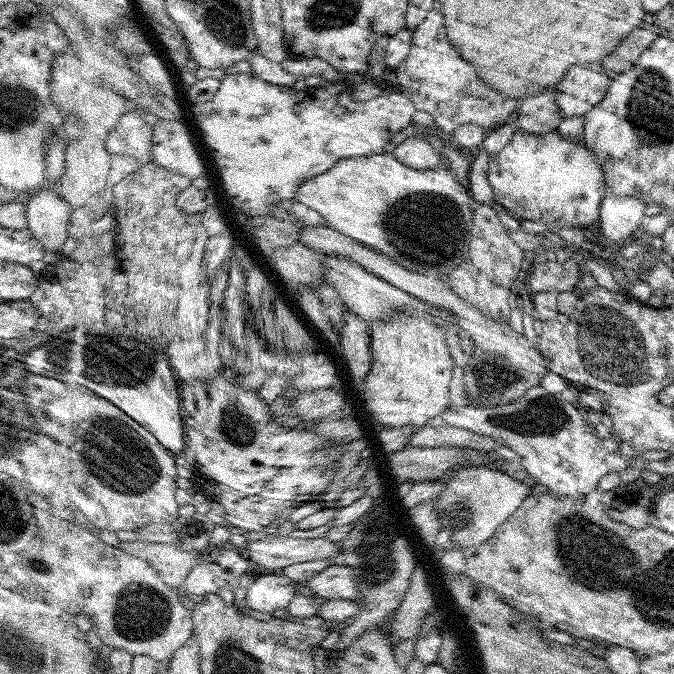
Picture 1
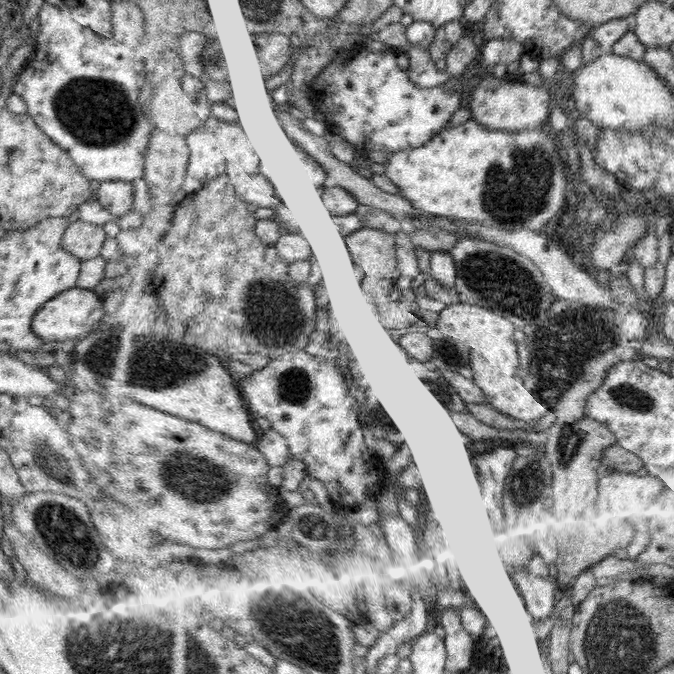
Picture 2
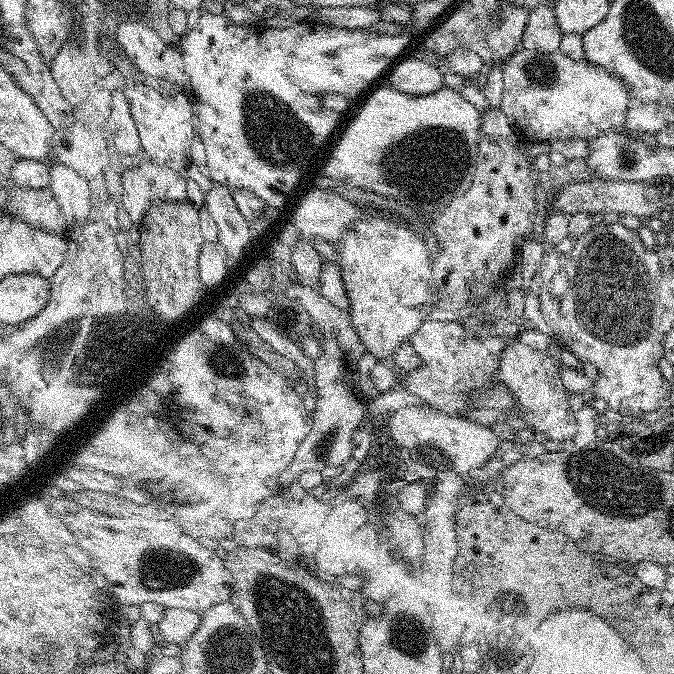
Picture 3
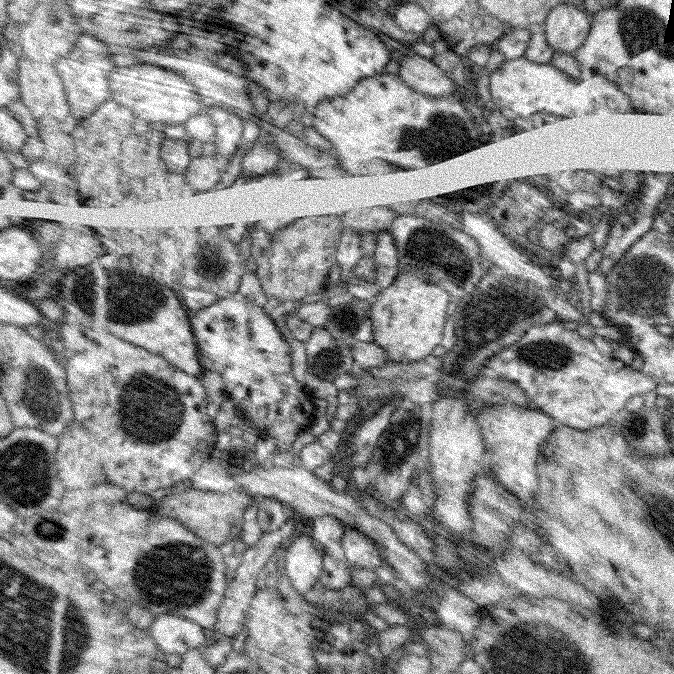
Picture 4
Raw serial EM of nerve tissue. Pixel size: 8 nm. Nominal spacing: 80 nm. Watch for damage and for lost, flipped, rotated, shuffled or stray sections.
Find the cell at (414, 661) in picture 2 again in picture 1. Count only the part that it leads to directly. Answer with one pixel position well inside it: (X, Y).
(270, 593)

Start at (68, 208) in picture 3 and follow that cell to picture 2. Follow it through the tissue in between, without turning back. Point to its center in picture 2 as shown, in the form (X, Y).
(117, 196)

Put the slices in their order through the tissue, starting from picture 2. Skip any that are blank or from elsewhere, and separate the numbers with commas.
2, 4, 1, 3

